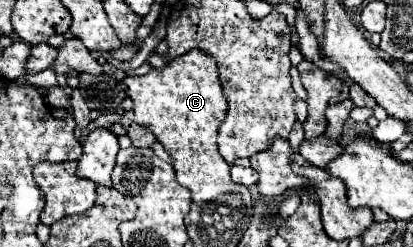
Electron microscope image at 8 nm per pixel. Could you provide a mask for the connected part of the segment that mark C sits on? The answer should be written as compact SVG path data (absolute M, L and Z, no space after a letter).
M193 49L191 53L185 53L183 57L177 57L175 61L169 61L165 65L165 69L161 69L161 71L151 69L143 77L125 77L123 83L127 87L127 95L133 99L135 123L145 127L147 131L151 131L157 137L157 141L165 147L165 151L173 159L171 165L175 169L177 183L187 187L193 193L195 203L199 203L199 205L213 203L225 193L237 193L237 195L241 195L243 201L247 201L245 203L247 207L251 205L251 197L247 193L249 189L243 187L243 185L235 185L231 181L229 165L217 151L217 131L219 131L219 125L223 123L225 113L227 113L227 97L223 95L223 87L221 87L221 81L219 81L219 71L217 71L217 65L215 65L213 57L207 57L199 49Z

